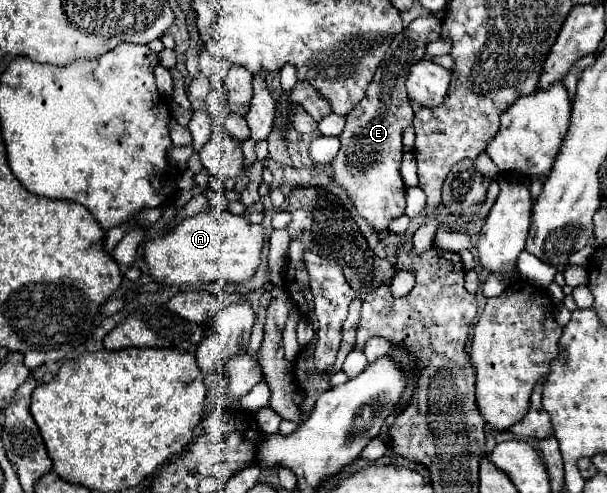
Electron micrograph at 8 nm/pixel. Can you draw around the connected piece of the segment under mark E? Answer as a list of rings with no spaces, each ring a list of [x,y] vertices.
[[[421,16],[391,42],[387,56],[379,64],[375,78],[367,88],[365,98],[347,114],[347,126],[339,136],[341,150],[331,162],[335,182],[345,188],[345,192],[355,202],[357,212],[375,230],[385,230],[391,220],[405,214],[405,184],[399,174],[403,156],[401,134],[403,128],[413,120],[413,108],[405,90],[405,78],[413,62],[421,62],[425,58],[427,44],[437,40],[439,34],[441,22],[437,22],[433,16]]]

